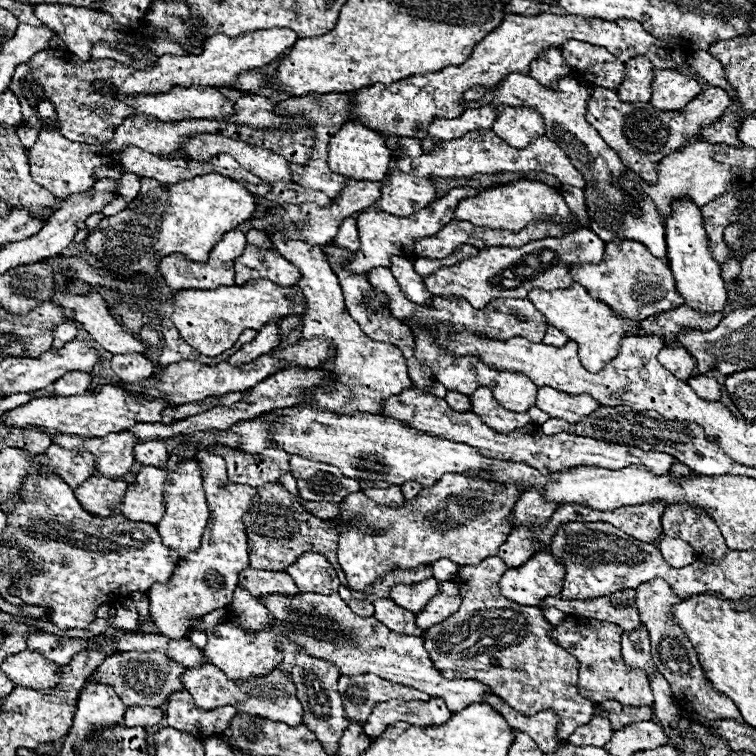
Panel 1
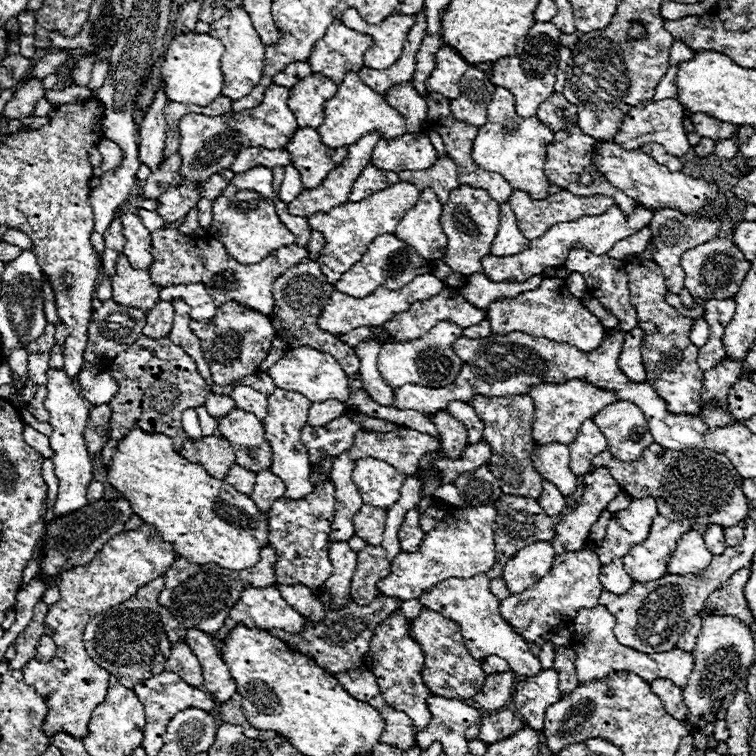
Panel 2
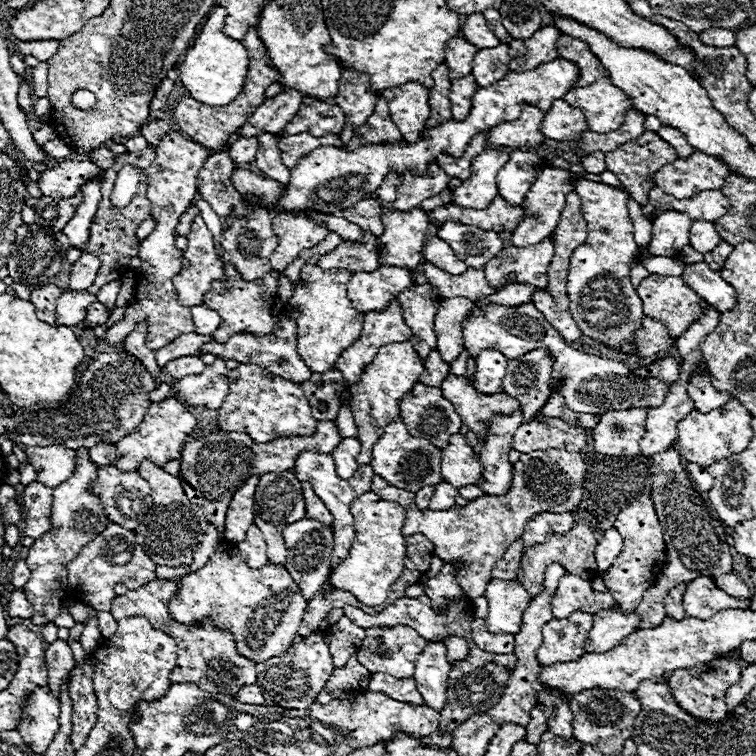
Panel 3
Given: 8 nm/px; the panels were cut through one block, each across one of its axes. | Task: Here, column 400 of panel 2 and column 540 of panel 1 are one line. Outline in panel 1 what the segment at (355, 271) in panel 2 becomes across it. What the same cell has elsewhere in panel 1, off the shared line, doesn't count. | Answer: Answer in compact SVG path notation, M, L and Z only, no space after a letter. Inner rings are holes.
M580 228L560 238L544 238L530 242L522 248L482 248L476 256L464 258L454 266L444 266L426 278L426 288L434 296L464 298L474 308L484 308L496 298L522 298L532 288L568 288L574 280L570 278L570 264L598 264L604 254L604 242L590 232Z

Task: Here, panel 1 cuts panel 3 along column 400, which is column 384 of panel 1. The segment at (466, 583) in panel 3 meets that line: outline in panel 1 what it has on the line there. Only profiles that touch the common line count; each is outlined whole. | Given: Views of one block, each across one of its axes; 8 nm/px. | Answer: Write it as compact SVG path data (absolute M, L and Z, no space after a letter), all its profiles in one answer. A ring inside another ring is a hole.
M394 486L394 488L368 488L364 490L366 496L370 496L370 500L378 502L378 504L386 504L386 506L398 506L398 504L404 504L404 496L402 496L402 490L400 486Z

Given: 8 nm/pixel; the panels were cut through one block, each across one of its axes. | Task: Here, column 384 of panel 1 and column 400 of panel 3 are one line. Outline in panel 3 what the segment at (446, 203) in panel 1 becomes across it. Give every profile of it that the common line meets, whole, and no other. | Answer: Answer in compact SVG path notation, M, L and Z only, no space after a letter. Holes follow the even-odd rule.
M384 208L382 224L384 234L380 236L380 242L384 244L384 252L380 254L380 264L402 268L420 266L430 226L426 212L420 208L412 208L410 212L392 212Z

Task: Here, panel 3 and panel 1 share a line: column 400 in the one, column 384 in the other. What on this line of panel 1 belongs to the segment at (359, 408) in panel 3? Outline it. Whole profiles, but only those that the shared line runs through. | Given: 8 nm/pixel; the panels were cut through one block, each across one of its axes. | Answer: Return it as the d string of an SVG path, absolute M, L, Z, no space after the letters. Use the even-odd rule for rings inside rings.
M282 230L268 232L274 250L290 260L298 270L302 280L298 280L298 288L308 300L308 312L302 316L302 338L320 338L330 340L336 346L336 358L326 360L320 368L334 372L336 384L334 388L318 388L310 394L308 400L298 404L302 406L318 406L322 410L330 410L336 414L354 414L354 412L382 412L382 400L388 396L396 396L404 388L412 388L412 380L408 378L406 360L398 348L392 344L378 344L378 340L370 340L358 324L344 310L344 296L338 284L336 274L330 270L322 250L302 240L286 240Z

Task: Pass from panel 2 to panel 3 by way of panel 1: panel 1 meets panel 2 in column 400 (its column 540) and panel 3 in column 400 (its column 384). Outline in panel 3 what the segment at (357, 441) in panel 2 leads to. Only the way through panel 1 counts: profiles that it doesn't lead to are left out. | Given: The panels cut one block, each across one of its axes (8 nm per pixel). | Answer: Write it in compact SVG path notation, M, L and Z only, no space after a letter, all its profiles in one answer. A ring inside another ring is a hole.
M416 384L412 392L408 392L402 400L400 400L400 416L408 428L408 432L412 436L418 438L426 438L430 440L430 444L434 444L436 448L444 450L446 444L450 442L450 436L454 432L460 432L462 426L462 418L458 416L458 412L454 410L454 406L442 396L440 388L430 388L424 384Z

